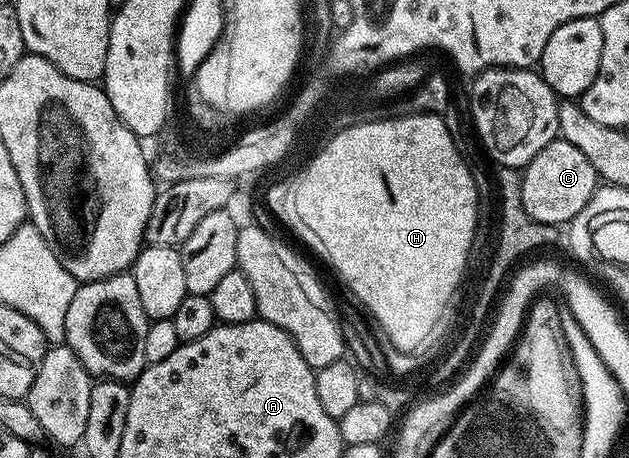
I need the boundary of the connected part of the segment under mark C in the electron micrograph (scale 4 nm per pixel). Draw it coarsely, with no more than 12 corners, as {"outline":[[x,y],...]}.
{"outline":[[546,144],[523,167],[524,217],[563,227],[598,185],[572,144]]}

